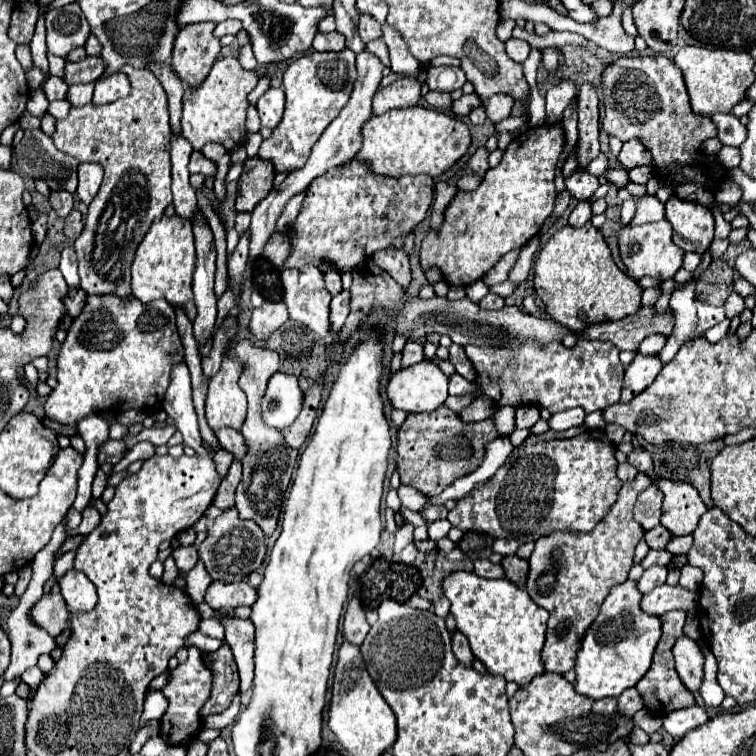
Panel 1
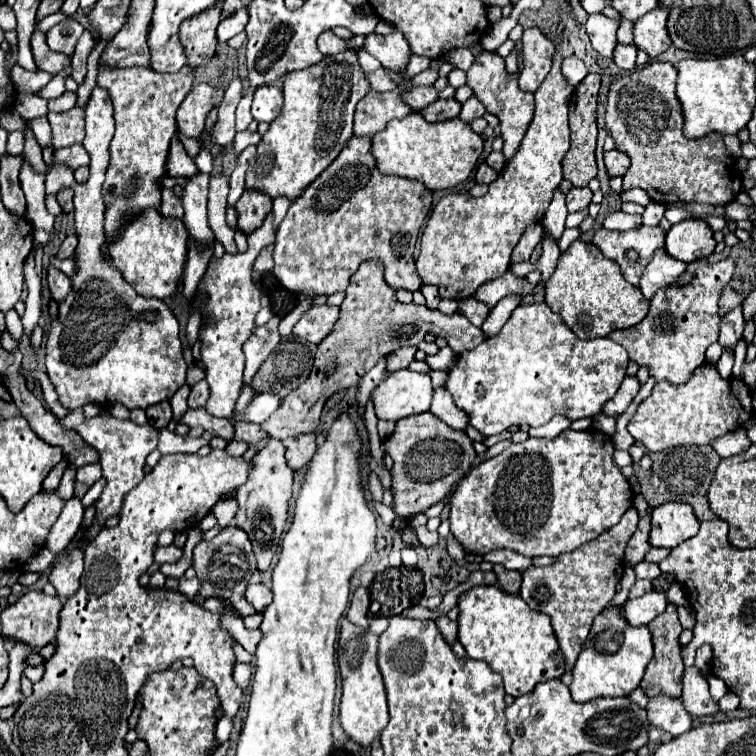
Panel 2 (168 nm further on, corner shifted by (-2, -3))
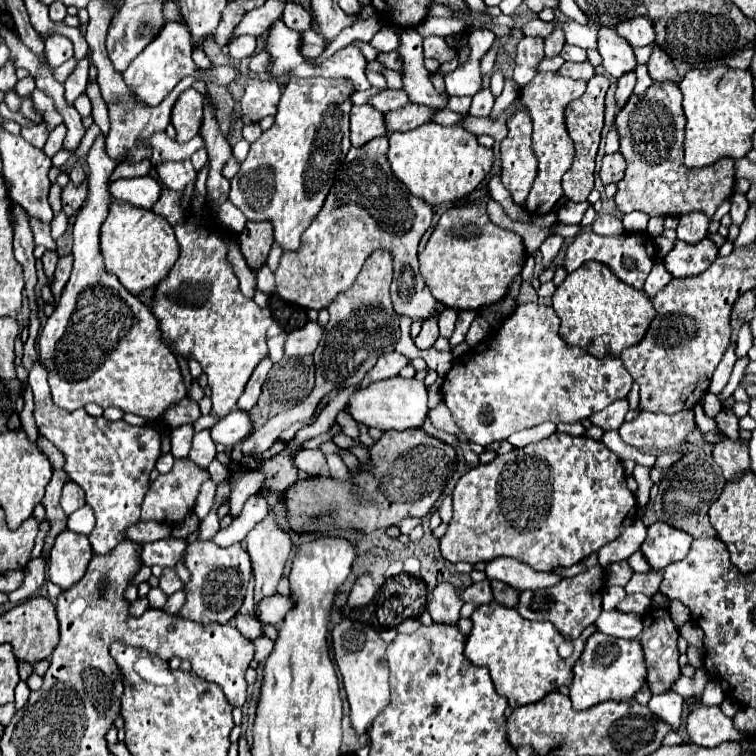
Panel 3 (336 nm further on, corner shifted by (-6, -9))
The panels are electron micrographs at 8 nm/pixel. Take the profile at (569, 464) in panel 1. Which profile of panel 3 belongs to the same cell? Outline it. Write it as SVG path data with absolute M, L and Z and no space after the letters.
M554 432L550 438L546 438L542 442L528 444L524 448L516 448L510 454L496 456L492 462L480 464L478 468L470 468L458 480L458 484L452 492L452 500L454 500L454 516L448 524L448 532L440 538L440 550L442 550L442 556L446 560L476 564L476 562L490 562L492 558L498 558L498 556L510 556L510 558L516 558L516 560L532 566L534 570L542 570L542 572L550 572L556 566L572 566L572 564L584 560L588 554L598 552L602 546L616 540L624 532L624 528L636 520L636 512L638 512L636 496L626 486L626 476L624 476L624 468L622 468L620 458L612 450L608 450L604 446L604 442L600 442L600 440L592 440L586 436L574 438L574 436L562 434L562 432Z

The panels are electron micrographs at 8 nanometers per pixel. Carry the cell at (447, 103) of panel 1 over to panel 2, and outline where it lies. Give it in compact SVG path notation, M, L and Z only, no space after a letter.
M416 86L416 88L408 88L402 94L404 104L408 104L414 112L418 112L418 108L424 108L428 104L432 104L434 100L438 100L438 92L434 86Z

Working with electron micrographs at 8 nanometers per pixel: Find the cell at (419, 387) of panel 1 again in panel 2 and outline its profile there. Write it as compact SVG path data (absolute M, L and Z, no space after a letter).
M396 370L372 390L374 412L378 420L400 420L412 414L428 412L432 402L432 382L428 374Z

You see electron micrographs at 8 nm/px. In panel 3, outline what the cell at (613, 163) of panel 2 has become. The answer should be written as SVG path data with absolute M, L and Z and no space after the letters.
M620 152L616 154L610 154L610 156L604 156L604 162L602 162L602 170L600 170L600 178L604 184L616 184L622 180L624 176L624 170L626 170L626 160L622 158Z

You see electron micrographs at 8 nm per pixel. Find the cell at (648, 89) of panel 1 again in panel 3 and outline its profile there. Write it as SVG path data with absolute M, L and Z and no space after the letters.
M654 82L644 94L640 96L632 94L628 98L624 110L620 110L616 116L616 130L620 134L620 154L626 158L628 164L624 178L616 184L618 192L614 196L614 202L620 212L626 214L632 210L642 210L648 216L656 214L682 216L694 210L702 210L706 216L712 218L718 206L734 194L736 176L732 158L720 158L716 166L704 166L704 168L684 166L684 124L686 118L682 112L682 94L676 82Z

